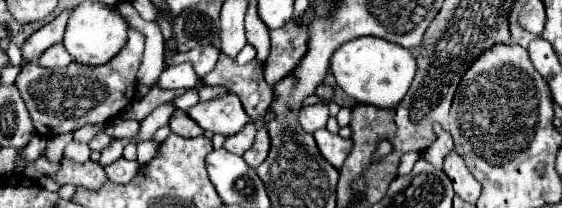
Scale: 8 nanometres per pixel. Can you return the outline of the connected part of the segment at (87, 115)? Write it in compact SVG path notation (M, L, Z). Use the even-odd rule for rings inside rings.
M129 29L127 45L105 65L91 67L75 61L57 69L45 69L31 63L25 65L17 77L17 85L37 133L49 139L61 133L71 133L87 123L103 123L117 117L135 99L143 43L143 35L135 29Z

